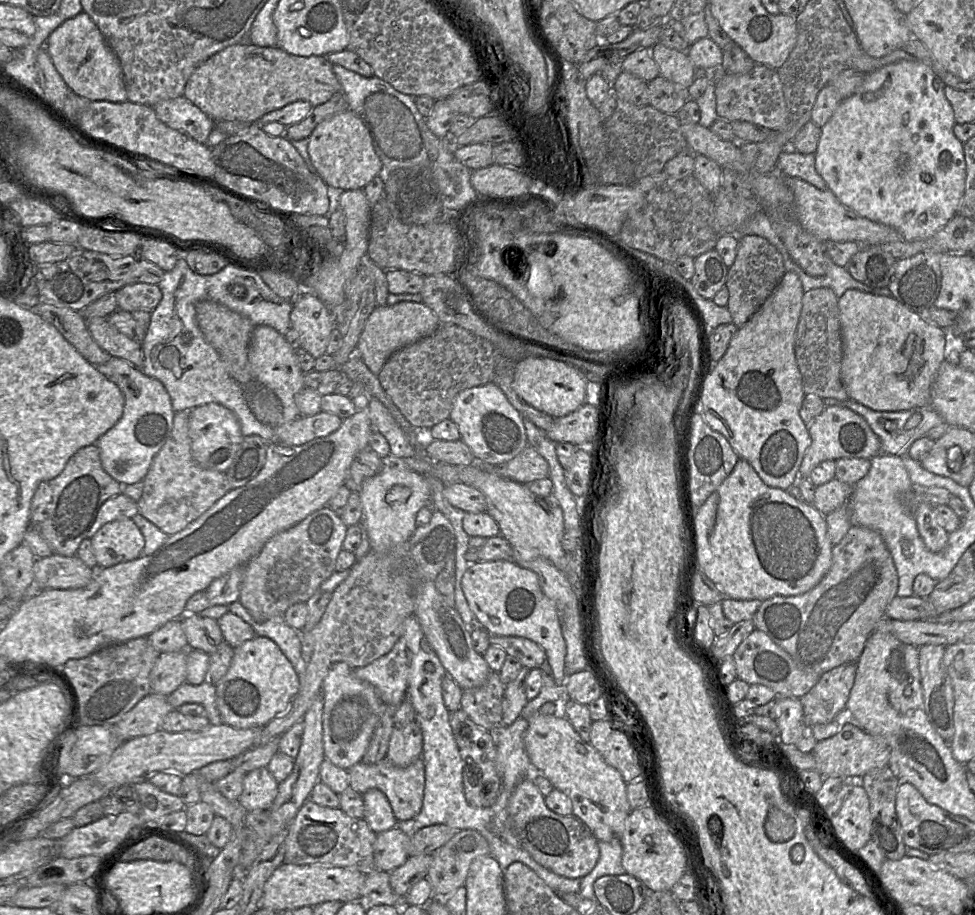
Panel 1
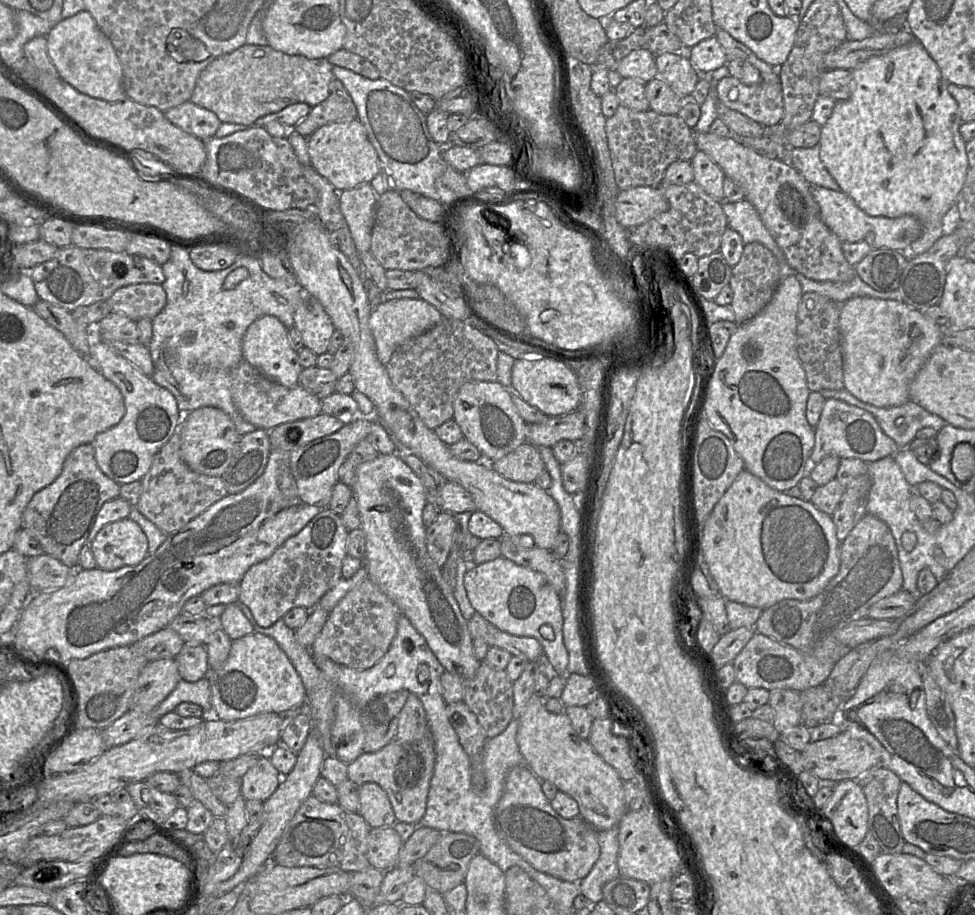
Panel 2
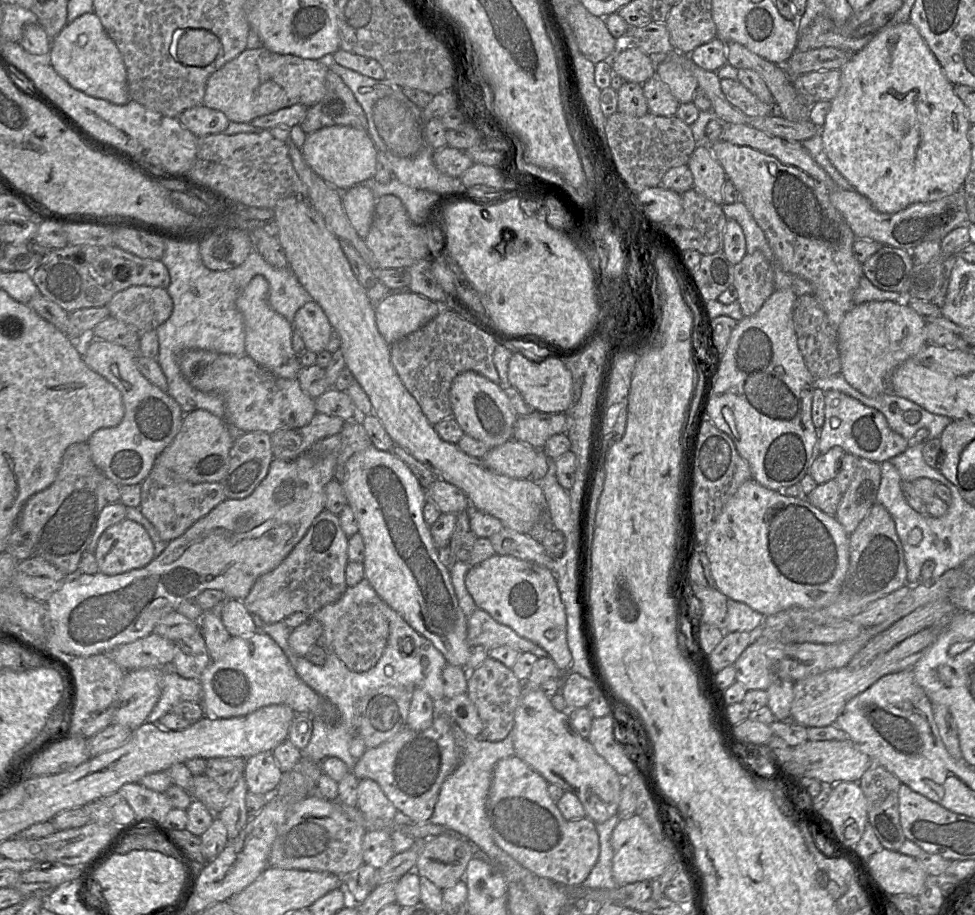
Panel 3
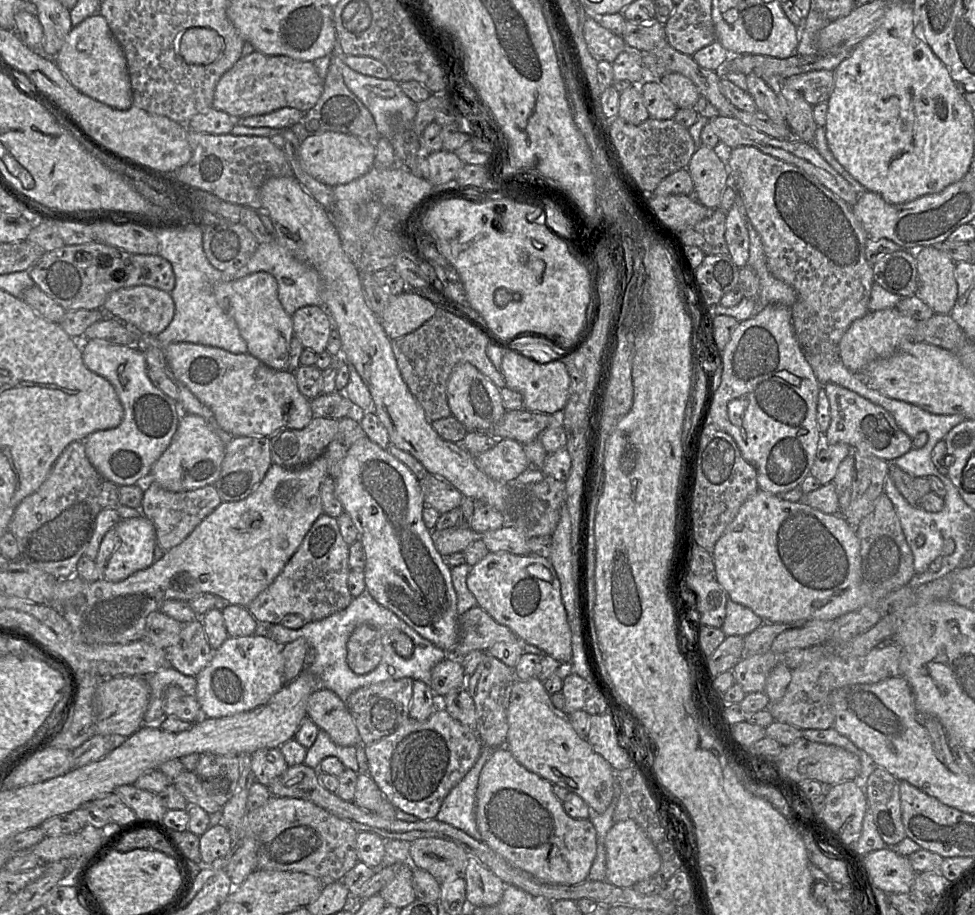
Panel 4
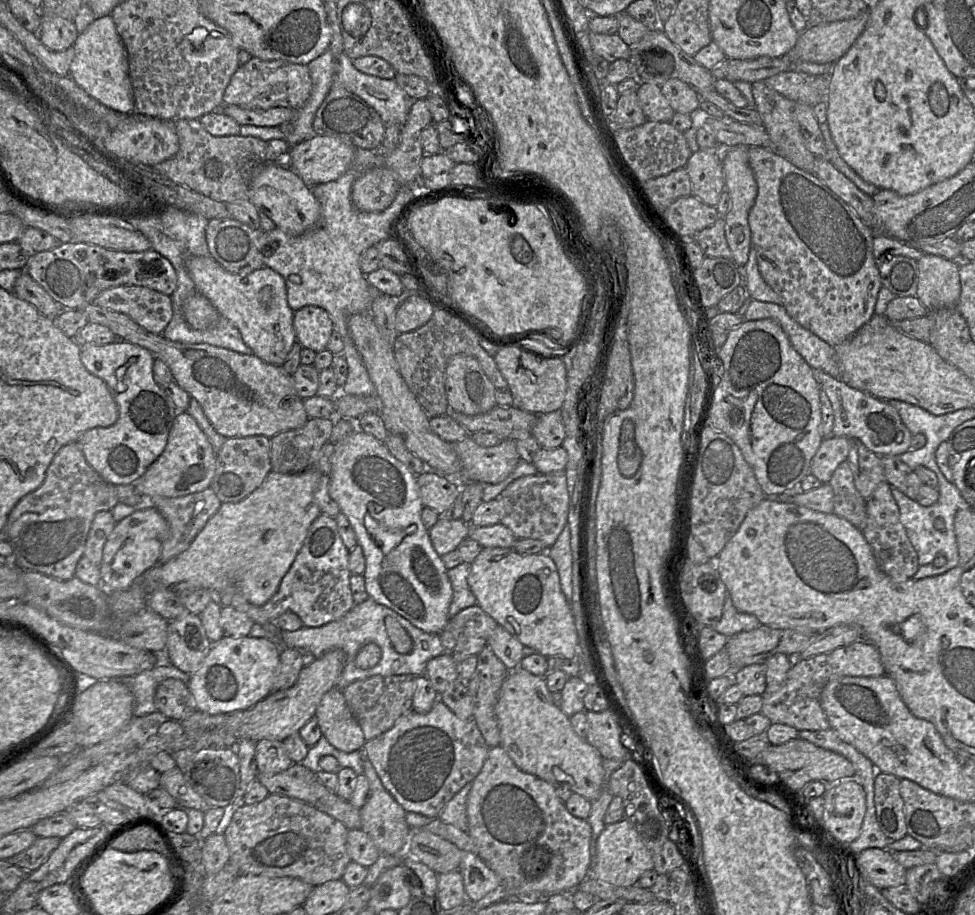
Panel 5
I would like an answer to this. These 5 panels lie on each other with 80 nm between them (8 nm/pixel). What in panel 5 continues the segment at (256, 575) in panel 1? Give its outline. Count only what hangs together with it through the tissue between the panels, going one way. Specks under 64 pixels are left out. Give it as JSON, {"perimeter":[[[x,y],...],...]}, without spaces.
{"perimeter":[[[320,514],[310,525],[303,546],[275,595],[262,609],[270,621],[287,611],[296,614],[304,627],[320,627],[343,617],[355,605],[350,588],[349,550],[343,543],[334,517]]]}

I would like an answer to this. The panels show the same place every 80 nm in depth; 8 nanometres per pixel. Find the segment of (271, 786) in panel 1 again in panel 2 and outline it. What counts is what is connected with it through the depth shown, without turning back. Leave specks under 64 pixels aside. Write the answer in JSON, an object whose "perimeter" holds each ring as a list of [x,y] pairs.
{"perimeter":[[[267,754],[260,756],[241,778],[241,794],[245,800],[264,803],[277,790],[282,778]]]}

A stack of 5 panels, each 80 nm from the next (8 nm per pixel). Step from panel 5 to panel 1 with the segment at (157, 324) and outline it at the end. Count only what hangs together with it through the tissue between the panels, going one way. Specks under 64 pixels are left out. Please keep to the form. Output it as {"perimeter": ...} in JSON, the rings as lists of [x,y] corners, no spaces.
{"perimeter":[[[128,284],[115,293],[117,308],[130,313],[137,310],[152,312],[162,298],[157,284]]]}

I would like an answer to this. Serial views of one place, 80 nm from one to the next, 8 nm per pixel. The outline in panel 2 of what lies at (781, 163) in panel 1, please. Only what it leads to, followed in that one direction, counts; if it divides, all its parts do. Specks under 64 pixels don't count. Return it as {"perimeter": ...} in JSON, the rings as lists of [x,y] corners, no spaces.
{"perimeter":[[[820,147],[783,149],[783,161],[794,168],[811,186],[841,191],[839,185],[820,160]]]}

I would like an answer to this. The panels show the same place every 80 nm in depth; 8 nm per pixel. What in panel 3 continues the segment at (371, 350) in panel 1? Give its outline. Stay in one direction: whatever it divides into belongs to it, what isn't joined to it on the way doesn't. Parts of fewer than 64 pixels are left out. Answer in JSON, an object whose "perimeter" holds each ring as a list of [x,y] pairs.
{"perimeter":[[[411,291],[389,293],[375,306],[377,328],[389,346],[417,331],[442,311],[442,306]]]}

